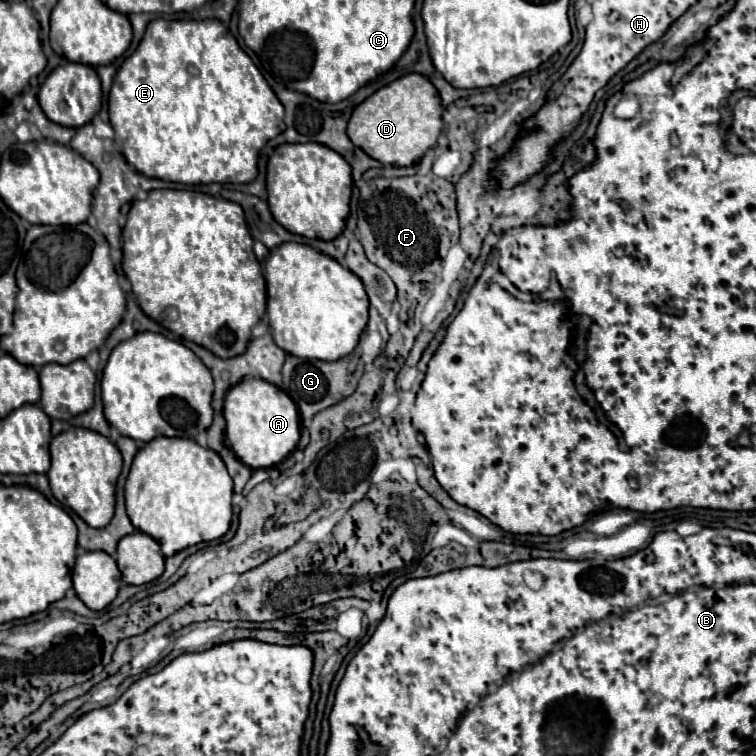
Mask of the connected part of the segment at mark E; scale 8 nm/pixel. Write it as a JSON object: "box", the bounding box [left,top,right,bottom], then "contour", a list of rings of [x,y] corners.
{"box":[109,19,283,185],"contour":[[[155,19],[147,25],[147,31],[139,43],[139,47],[123,61],[121,69],[117,71],[115,83],[109,93],[109,119],[115,129],[115,141],[121,145],[121,151],[129,165],[133,165],[139,173],[163,181],[183,183],[183,185],[199,185],[199,183],[249,183],[257,177],[257,157],[263,145],[279,135],[283,131],[283,105],[275,97],[273,89],[267,85],[261,71],[255,67],[255,63],[249,59],[249,55],[239,47],[237,39],[229,33],[225,25],[221,25],[219,19]]]}

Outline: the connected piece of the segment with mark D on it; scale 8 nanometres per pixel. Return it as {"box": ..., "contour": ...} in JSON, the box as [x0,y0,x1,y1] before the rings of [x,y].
{"box":[347,73,443,165],"contour":[[[409,73],[381,87],[359,103],[349,119],[347,135],[369,157],[391,165],[413,165],[427,149],[437,143],[443,129],[443,105],[437,89],[425,75]]]}

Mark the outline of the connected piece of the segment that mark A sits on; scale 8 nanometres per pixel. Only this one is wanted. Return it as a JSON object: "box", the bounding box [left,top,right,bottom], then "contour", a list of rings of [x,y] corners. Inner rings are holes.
{"box":[223,377,299,469],"contour":[[[259,377],[239,381],[227,391],[223,417],[227,421],[227,441],[235,455],[251,469],[267,469],[283,461],[299,443],[299,411],[291,397],[277,385]]]}

